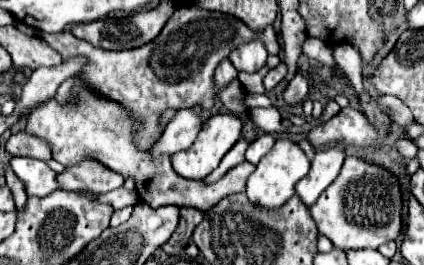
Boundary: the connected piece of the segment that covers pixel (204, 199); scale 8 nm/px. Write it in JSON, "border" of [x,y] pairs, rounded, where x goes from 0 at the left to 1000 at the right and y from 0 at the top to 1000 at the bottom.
{"border":[[[189,291],[175,306],[170,374],[156,396],[142,396],[123,374],[113,389],[80,404],[66,426],[61,494],[94,525],[108,525],[123,547],[127,600],[156,630],[193,615],[198,600],[222,600],[231,615],[245,615],[245,630],[283,653],[292,675],[311,668],[330,758],[349,766],[354,781],[382,781],[382,774],[462,781],[467,796],[481,804],[495,781],[505,781],[524,743],[575,721],[580,675],[599,645],[599,623],[575,608],[552,638],[542,638],[509,691],[443,683],[425,668],[406,638],[401,585],[363,592],[358,562],[330,570],[321,540],[311,540],[311,434],[302,434],[302,419],[292,419],[283,389],[264,389],[241,358],[226,358],[226,343],[212,343],[212,328]]]}

